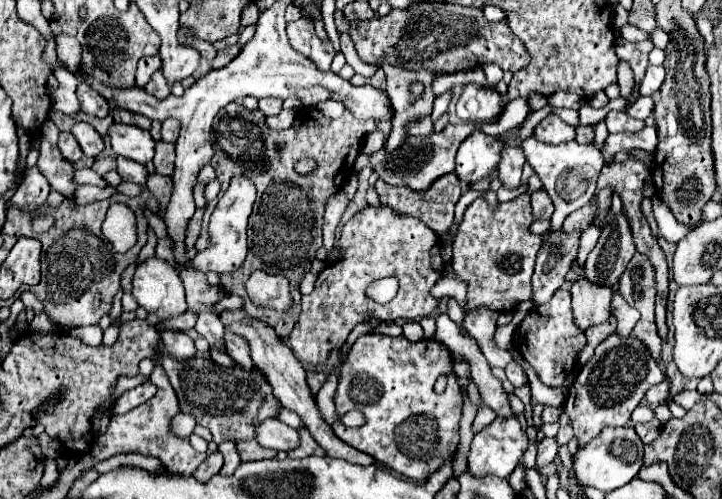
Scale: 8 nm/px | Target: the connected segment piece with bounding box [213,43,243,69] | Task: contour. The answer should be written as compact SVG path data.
M235 43L235 45L231 45L229 49L221 49L221 51L217 51L217 57L213 59L213 67L215 67L215 69L225 67L229 61L233 61L233 59L239 55L241 49L243 49L243 47Z

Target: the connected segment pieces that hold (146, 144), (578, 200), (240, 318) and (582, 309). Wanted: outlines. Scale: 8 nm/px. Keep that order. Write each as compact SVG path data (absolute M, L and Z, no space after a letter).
M111 125L109 141L117 155L147 165L155 155L155 141L149 131L135 125Z
M529 135L521 143L521 149L525 153L527 163L533 167L533 171L543 181L543 187L555 205L555 213L551 217L551 227L547 229L547 233L543 233L543 241L547 241L547 237L551 237L551 233L555 233L555 229L561 229L561 225L569 213L573 213L575 209L579 209L591 201L591 197L595 195L595 189L597 189L597 177L599 177L605 161L601 157L601 151L595 145L579 145L577 141L561 143L561 145L547 145L543 141L537 141L533 135Z
M237 309L237 311L223 311L221 315L221 321L225 325L227 331L231 333L237 333L237 335L243 335L247 341L249 341L249 347L251 347L251 357L253 357L253 363L255 367L267 377L271 389L273 389L273 395L281 401L283 407L295 411L303 425L309 429L309 433L313 435L313 439L325 449L325 453L329 457L339 457L339 459L345 459L349 463L355 463L355 465L363 465L363 467L369 467L375 463L375 459L367 453L361 453L357 449L353 449L351 445L339 441L339 437L335 437L333 429L329 423L325 423L321 411L319 411L319 405L315 401L315 395L311 393L307 381L305 381L305 369L301 367L301 363L295 359L293 351L275 335L275 331L271 329L271 325L259 321L259 319L253 319L249 317L243 309Z
M577 261L571 263L571 271L579 273L579 279L573 281L571 295L573 295L573 311L575 323L579 329L587 329L597 323L605 323L609 319L609 303L611 303L611 287L595 285L587 281L583 273L583 265Z

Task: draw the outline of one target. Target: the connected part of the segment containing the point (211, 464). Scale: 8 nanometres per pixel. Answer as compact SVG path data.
M215 451L215 453L211 453L211 455L197 467L197 471L193 473L193 477L195 477L197 481L209 481L213 475L219 473L221 465L223 465L223 455L221 455L219 451Z

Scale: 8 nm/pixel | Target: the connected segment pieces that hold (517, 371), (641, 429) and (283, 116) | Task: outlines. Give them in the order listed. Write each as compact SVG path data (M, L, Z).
M509 363L509 365L505 367L505 373L507 373L507 379L511 381L513 387L519 387L519 385L523 385L523 383L527 381L523 369L521 369L517 363Z
M653 417L653 420L649 423L635 425L635 431L637 431L637 435L641 437L643 443L651 443L659 435L659 429L661 429L661 421L657 417Z
M283 109L279 115L267 117L267 125L271 129L289 129L291 123L293 123L293 119L295 119L295 113L291 109Z

